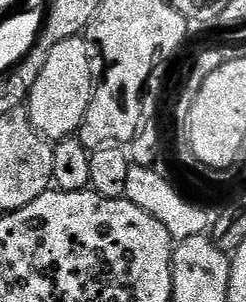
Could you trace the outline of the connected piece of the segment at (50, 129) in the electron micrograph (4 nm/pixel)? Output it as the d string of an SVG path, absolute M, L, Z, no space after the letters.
M83 37L66 39L55 46L45 60L45 69L41 69L41 77L37 77L37 85L33 85L31 95L25 104L29 117L46 139L58 141L72 138L79 126L85 121L91 97L97 86L97 71L91 68L91 51L87 48L88 40Z

